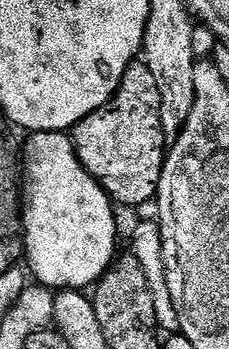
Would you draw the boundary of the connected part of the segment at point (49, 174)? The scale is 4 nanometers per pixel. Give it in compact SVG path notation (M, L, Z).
M37 131L26 138L23 151L21 147L21 214L26 266L29 271L31 266L34 282L44 287L68 291L90 288L98 283L117 255L113 200L81 165L70 134Z

